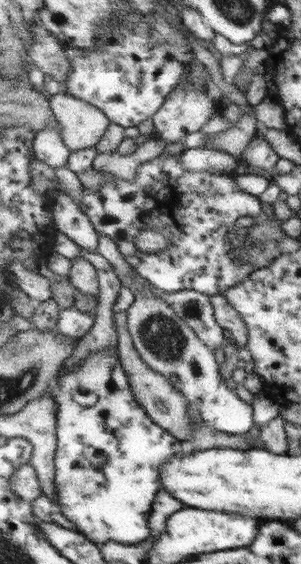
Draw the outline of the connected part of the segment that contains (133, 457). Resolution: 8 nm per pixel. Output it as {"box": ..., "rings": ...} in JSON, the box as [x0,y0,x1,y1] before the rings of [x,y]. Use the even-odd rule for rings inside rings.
{"box":[52,347,187,546],"rings":[[[119,347],[96,351],[77,366],[70,374],[60,379],[60,391],[52,391],[57,408],[56,486],[59,492],[60,512],[75,524],[76,531],[85,534],[98,546],[115,540],[122,544],[138,544],[150,538],[149,518],[154,500],[162,490],[161,466],[172,455],[182,453],[187,445],[161,425],[138,404],[131,380],[121,363]],[[70,387],[81,392],[94,392],[97,402],[94,406],[82,406],[72,400]]]}

